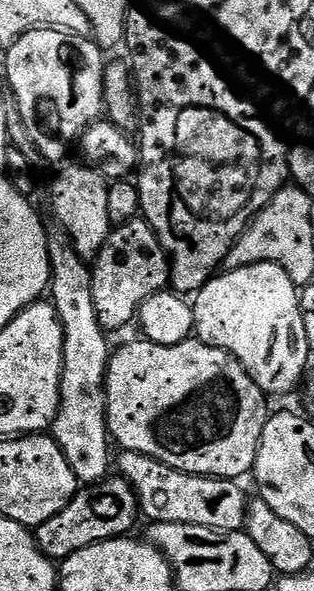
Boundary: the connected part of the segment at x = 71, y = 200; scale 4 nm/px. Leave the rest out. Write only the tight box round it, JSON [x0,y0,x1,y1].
[52,165,113,261]

